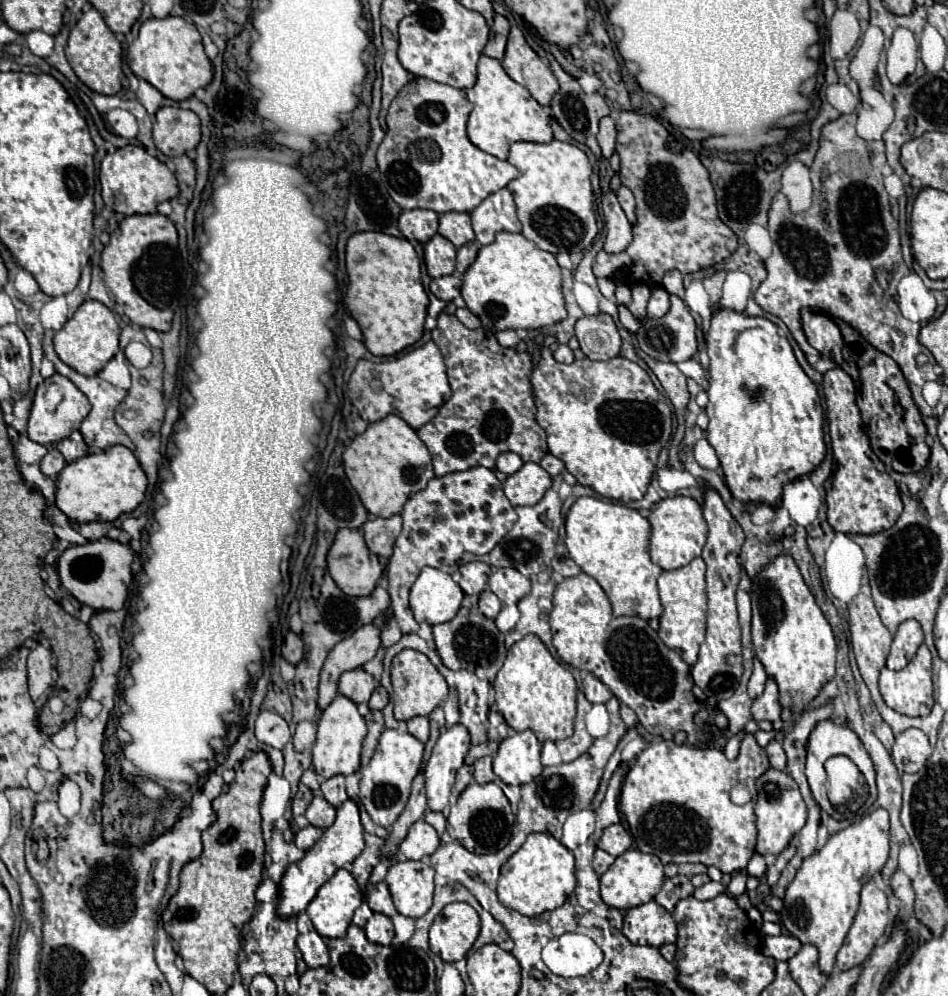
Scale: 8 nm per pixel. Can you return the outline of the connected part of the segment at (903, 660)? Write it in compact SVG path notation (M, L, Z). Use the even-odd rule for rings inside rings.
M905 620L895 632L893 646L887 656L887 668L889 670L905 668L921 644L923 644L921 624L917 620Z

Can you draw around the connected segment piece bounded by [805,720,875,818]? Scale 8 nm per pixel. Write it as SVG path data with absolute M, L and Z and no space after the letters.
M821 720L821 722L817 722L815 728L813 728L811 734L809 734L809 744L807 744L807 768L805 768L805 774L807 774L807 780L809 780L809 786L811 786L813 798L815 798L817 804L819 804L827 814L831 814L833 818L839 818L839 812L831 806L831 802L829 802L829 798L827 798L827 792L825 792L825 768L823 768L823 764L825 764L827 758L837 756L837 754L849 756L849 758L857 764L857 768L863 772L863 776L865 776L865 780L867 780L867 784L869 784L869 788L875 786L873 762L871 762L871 758L869 758L865 746L863 746L863 742L857 738L857 734L855 734L853 730L849 730L849 726L843 726L843 724L835 722L835 720Z

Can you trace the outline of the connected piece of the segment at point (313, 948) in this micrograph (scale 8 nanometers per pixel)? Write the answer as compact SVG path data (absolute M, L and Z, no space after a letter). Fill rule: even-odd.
M311 930L309 934L301 934L297 938L297 946L303 952L303 960L309 968L321 968L329 964L327 944L315 930Z

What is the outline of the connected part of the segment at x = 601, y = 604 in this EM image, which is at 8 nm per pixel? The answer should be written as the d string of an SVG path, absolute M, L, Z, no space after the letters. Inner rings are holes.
M581 572L557 584L549 624L559 656L573 668L589 670L607 684L619 702L637 714L649 734L669 740L681 730L687 734L687 744L691 746L711 742L713 734L705 730L705 724L695 724L701 702L691 692L693 682L691 676L687 678L683 658L667 648L645 620L637 616L613 616L607 594L589 574Z

